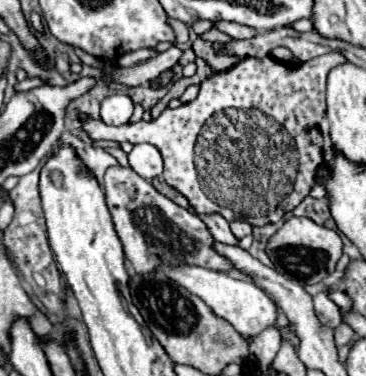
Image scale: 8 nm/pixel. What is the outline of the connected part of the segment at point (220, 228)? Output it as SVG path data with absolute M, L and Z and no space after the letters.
M205 214L205 216L199 216L205 226L209 228L211 236L223 244L237 244L237 238L231 234L229 230L229 222L221 216L221 214Z

